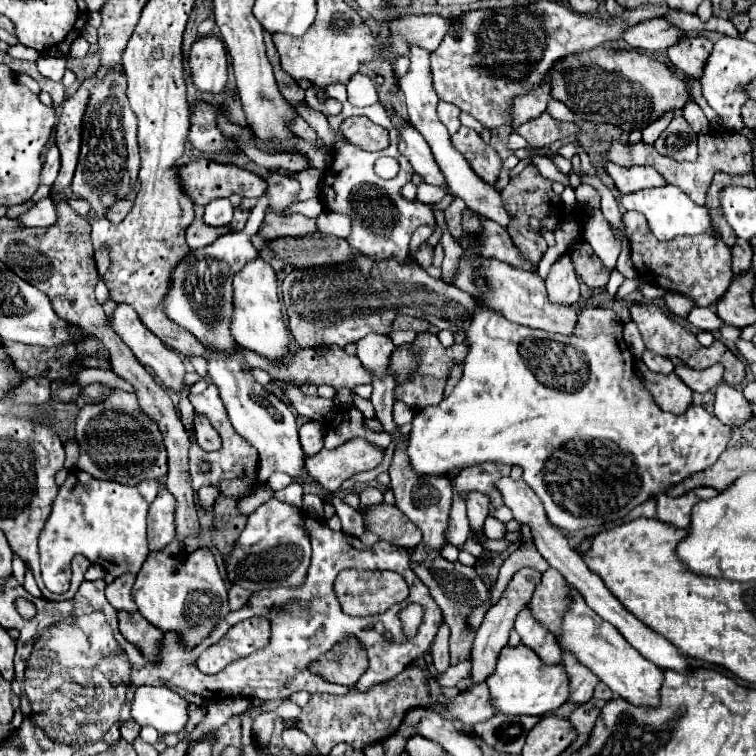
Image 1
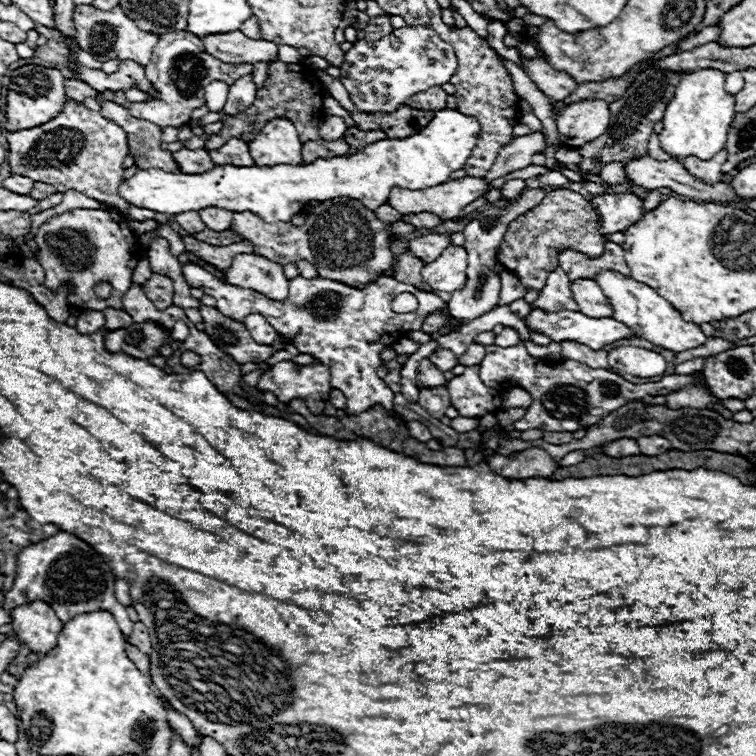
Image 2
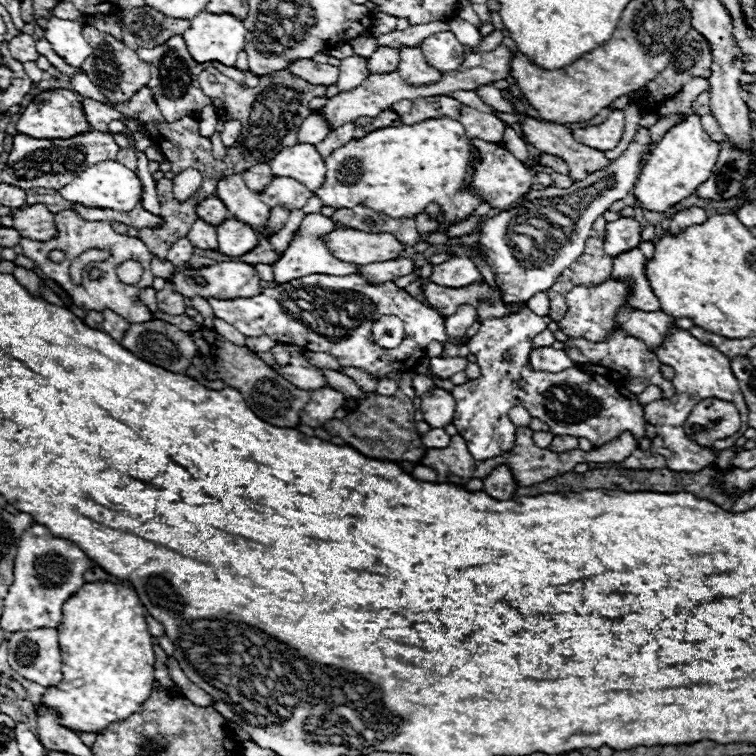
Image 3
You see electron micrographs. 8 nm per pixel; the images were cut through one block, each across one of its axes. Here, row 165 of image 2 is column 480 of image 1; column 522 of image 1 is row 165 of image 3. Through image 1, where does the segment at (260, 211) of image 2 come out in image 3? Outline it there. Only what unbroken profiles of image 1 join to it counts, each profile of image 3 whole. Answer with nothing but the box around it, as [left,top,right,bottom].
[260,118,482,226]

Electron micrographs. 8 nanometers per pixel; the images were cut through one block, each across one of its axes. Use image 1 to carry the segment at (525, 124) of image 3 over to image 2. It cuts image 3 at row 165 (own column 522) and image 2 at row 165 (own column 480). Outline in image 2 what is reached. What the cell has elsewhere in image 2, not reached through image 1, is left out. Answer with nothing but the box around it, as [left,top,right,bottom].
[624,156,740,202]

